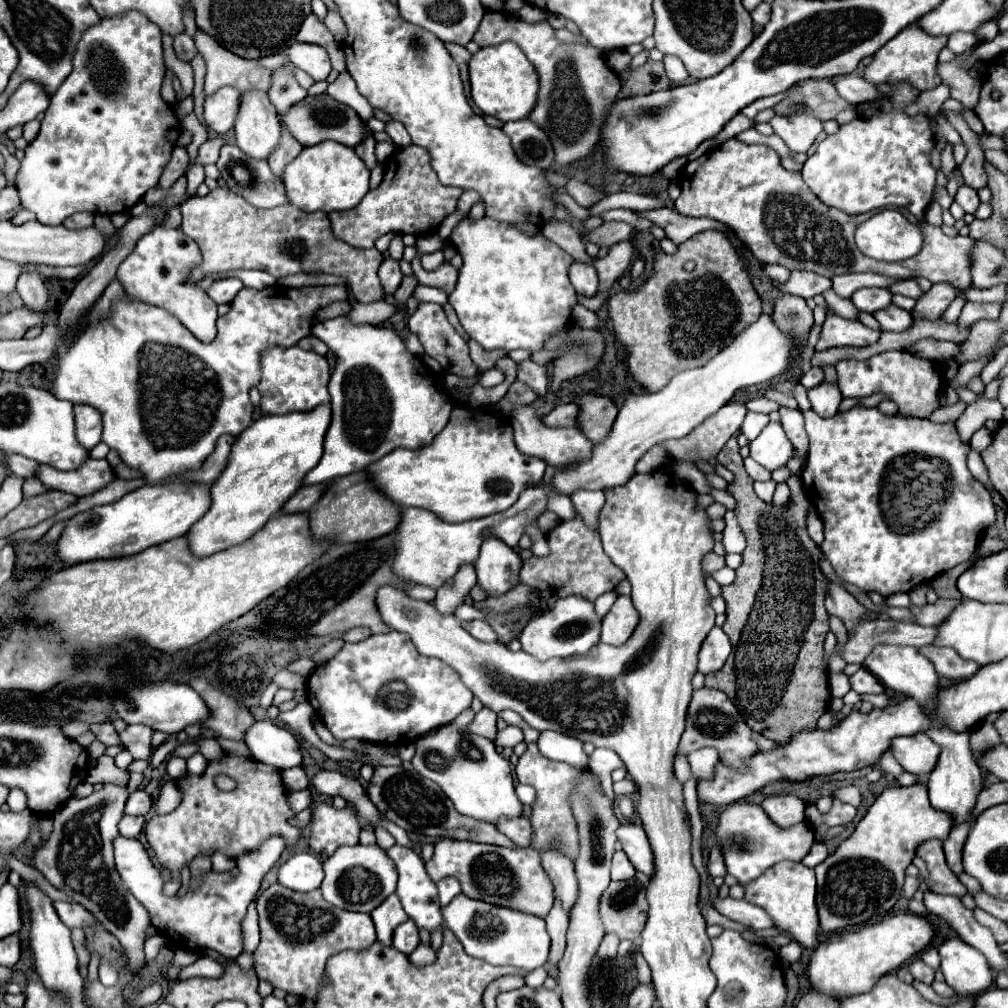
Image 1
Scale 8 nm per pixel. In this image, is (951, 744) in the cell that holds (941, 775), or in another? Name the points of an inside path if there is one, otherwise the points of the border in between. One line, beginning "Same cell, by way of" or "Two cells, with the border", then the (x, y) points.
Same cell, by way of (953, 763)

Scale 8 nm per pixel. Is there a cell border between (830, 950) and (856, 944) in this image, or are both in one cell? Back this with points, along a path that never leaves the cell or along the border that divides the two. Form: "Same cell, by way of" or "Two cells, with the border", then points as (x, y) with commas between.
Same cell, by way of (843, 947)

